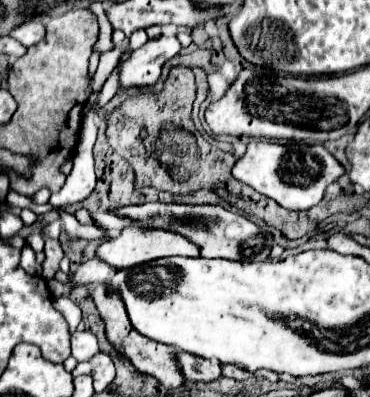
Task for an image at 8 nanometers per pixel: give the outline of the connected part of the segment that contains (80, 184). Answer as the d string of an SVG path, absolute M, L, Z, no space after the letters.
M100 93L92 94L88 101L88 113L84 121L84 126L80 130L78 146L74 150L74 168L70 176L66 178L66 184L60 192L54 192L50 196L50 204L54 208L62 208L68 204L76 204L80 200L86 200L94 186L96 186L96 176L94 176L94 158L92 158L92 146L97 139L98 128L94 123L94 105Z

